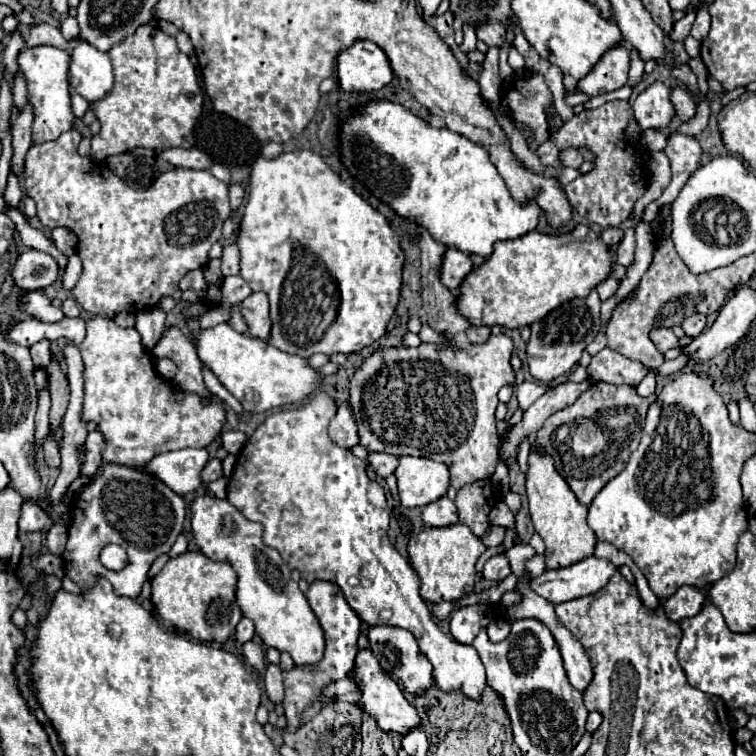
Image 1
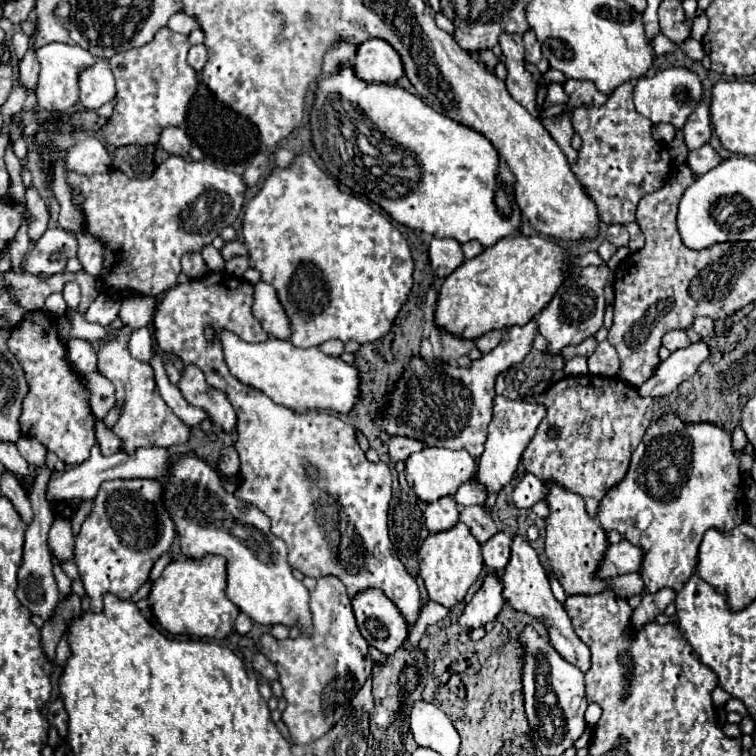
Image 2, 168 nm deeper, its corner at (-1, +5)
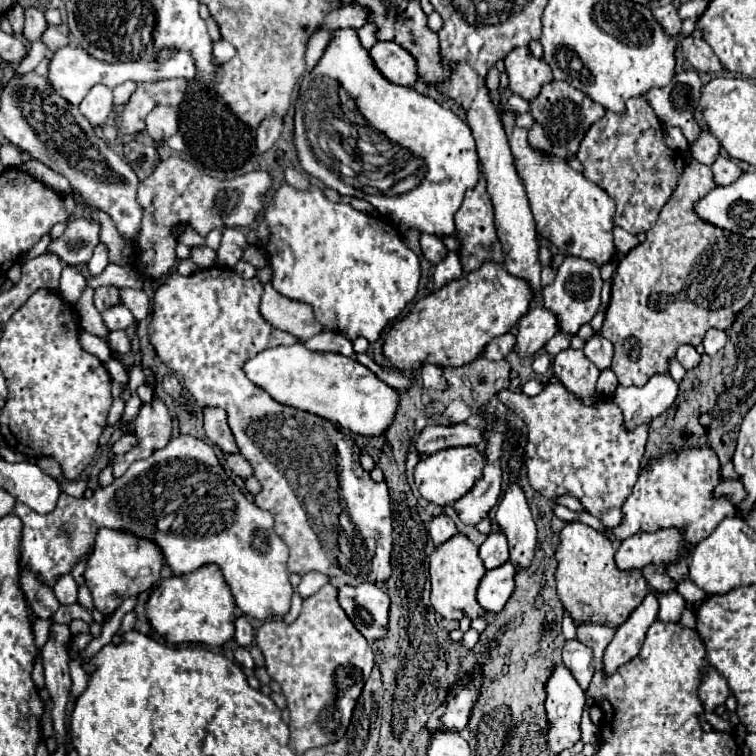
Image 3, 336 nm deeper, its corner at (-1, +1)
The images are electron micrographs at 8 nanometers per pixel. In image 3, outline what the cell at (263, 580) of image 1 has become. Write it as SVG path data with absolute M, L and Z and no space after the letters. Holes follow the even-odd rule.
M179 434L171 438L165 448L153 452L145 460L133 462L129 470L121 478L115 478L109 486L97 486L89 498L75 498L63 492L55 510L49 514L37 514L21 502L15 504L13 512L23 522L21 566L29 568L43 584L55 586L55 582L69 574L83 556L91 554L99 528L113 528L153 540L161 548L165 564L175 576L189 574L207 564L217 564L235 598L235 604L251 618L271 620L273 616L283 616L289 612L293 596L293 586L289 584L287 574L289 550L273 530L273 516L267 510L255 506L255 502L249 502L247 498L243 500L243 492L231 478L227 480L227 474L213 448L191 434Z

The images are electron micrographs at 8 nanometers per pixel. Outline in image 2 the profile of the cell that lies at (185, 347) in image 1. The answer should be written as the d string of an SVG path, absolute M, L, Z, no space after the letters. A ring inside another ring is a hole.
M185 366L177 386L183 398L193 406L203 408L215 426L221 426L225 432L231 432L235 428L237 418L233 406L229 404L229 398L225 396L225 392L209 386L205 374L197 366Z

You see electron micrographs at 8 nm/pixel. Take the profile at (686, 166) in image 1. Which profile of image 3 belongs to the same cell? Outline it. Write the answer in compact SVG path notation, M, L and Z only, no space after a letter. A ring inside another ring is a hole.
M719 156L719 158L715 160L715 164L711 164L711 170L713 170L715 182L717 182L719 186L733 184L733 180L737 180L737 176L743 174L743 170L739 168L737 162L733 162L731 158L723 158L723 156Z

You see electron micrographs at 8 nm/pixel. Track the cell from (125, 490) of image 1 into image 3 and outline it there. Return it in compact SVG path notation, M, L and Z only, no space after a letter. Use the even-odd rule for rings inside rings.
M99 530L95 548L87 560L85 580L87 588L93 596L95 608L101 614L113 614L125 598L139 596L145 590L151 590L153 584L159 580L163 568L161 550L151 540L141 540L127 532L117 530Z

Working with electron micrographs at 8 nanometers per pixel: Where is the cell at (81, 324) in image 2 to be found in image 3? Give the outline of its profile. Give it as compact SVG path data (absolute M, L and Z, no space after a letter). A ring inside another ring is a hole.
M115 330L109 334L109 346L119 354L127 354L131 350L131 342L123 330Z

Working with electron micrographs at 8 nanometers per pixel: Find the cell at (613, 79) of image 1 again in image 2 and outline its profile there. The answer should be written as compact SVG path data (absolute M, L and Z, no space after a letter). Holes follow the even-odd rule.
M567 80L563 84L563 90L569 96L569 112L577 106L601 106L607 102L607 94L603 94L593 82L589 80Z

